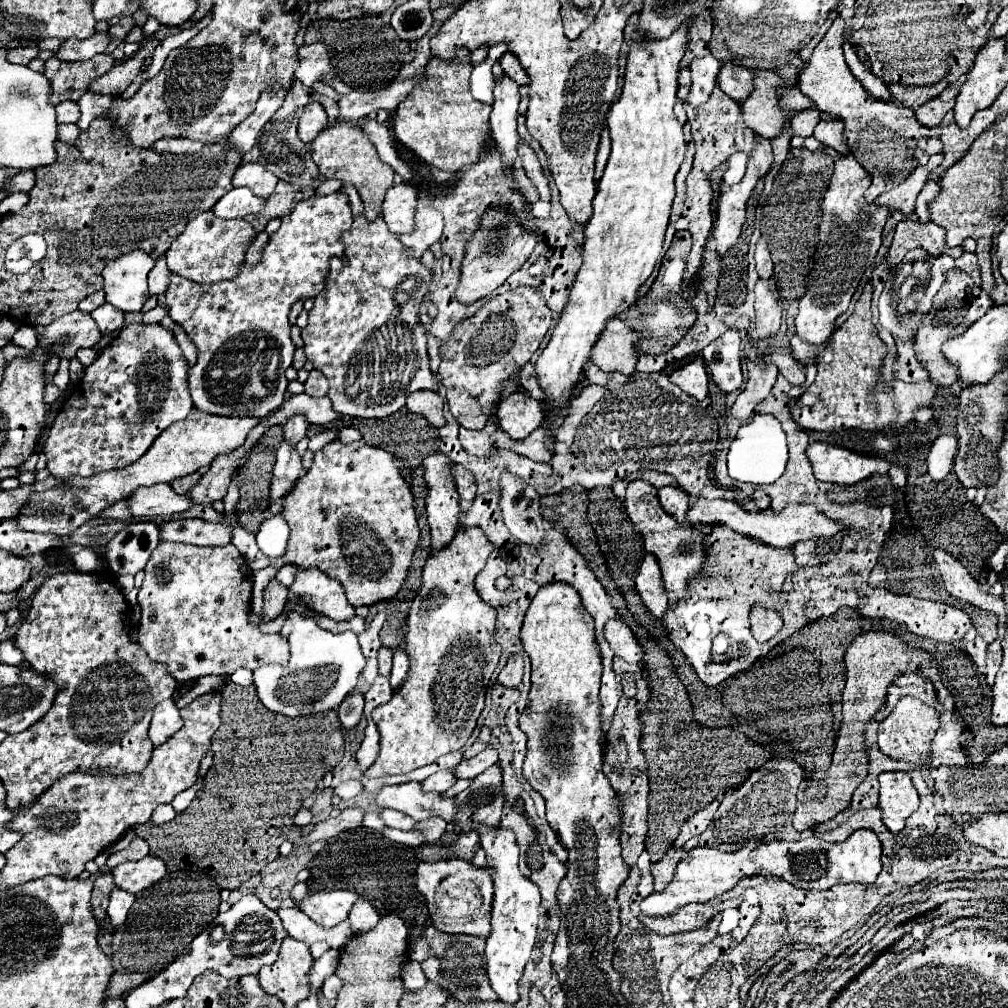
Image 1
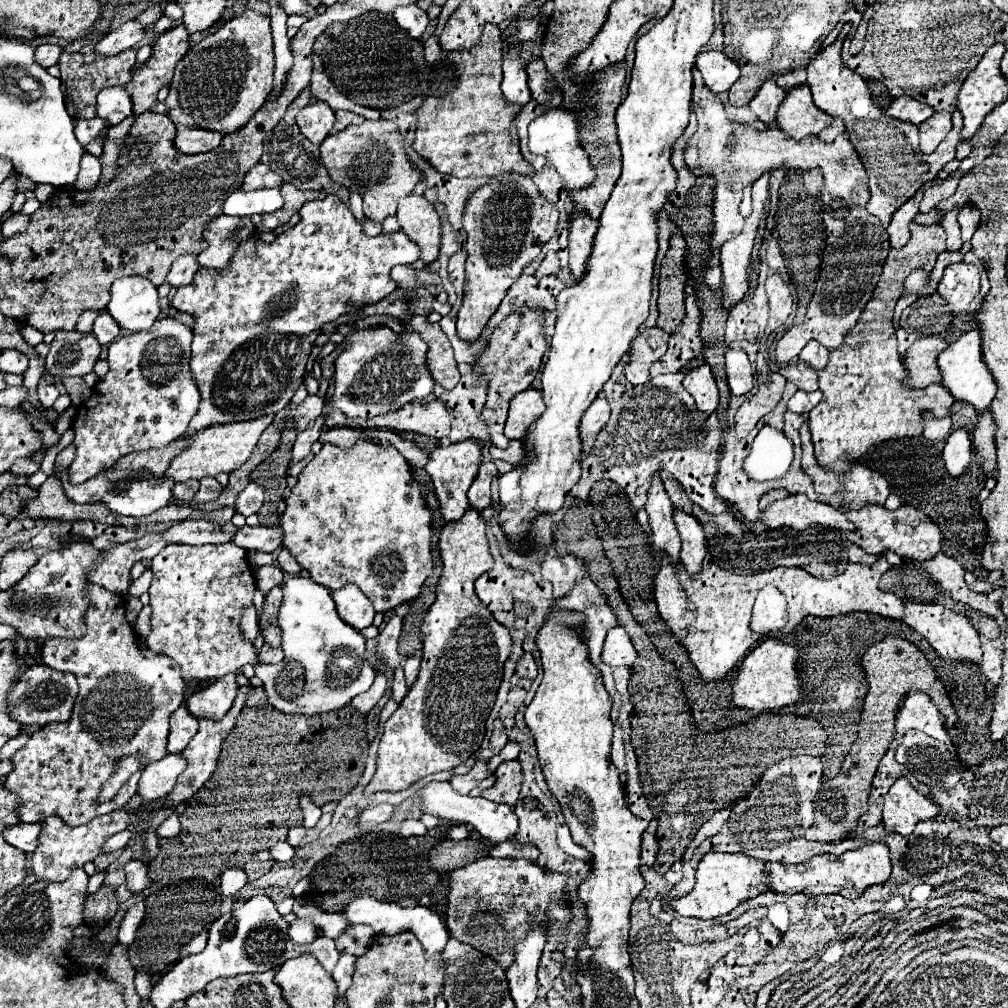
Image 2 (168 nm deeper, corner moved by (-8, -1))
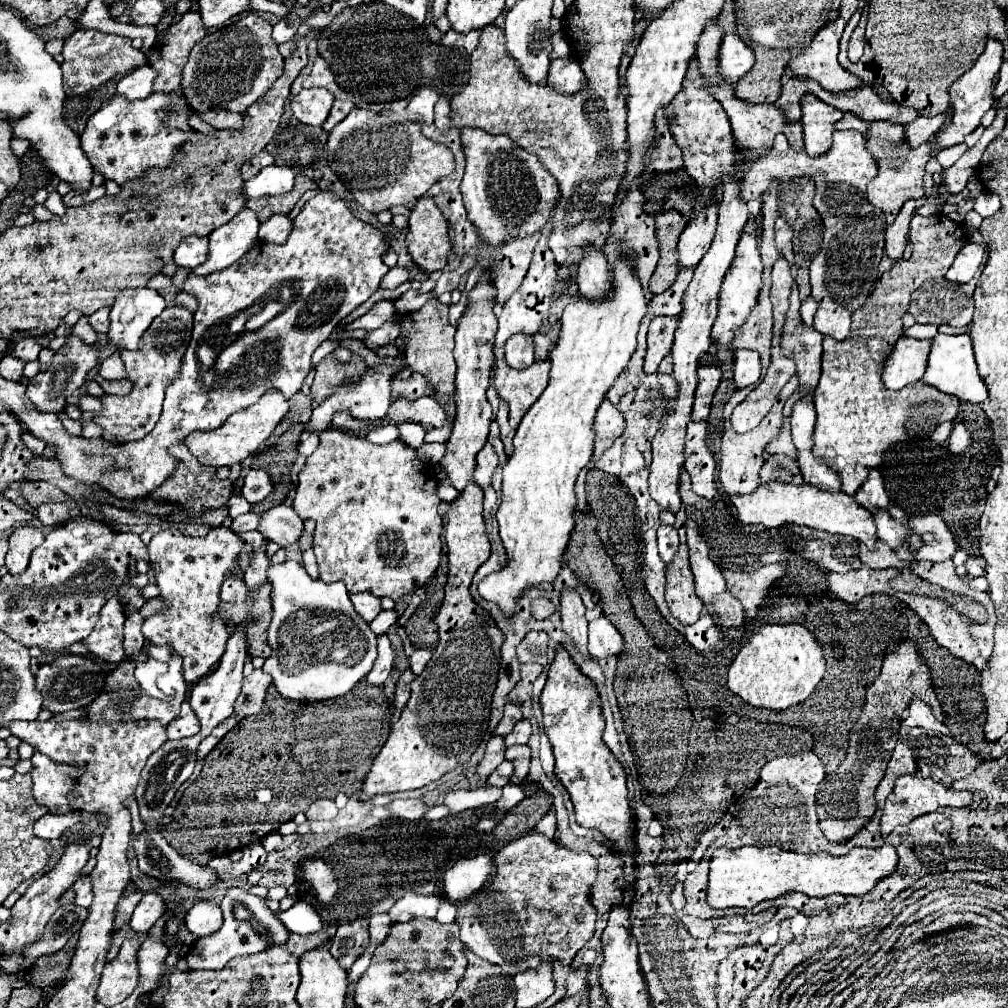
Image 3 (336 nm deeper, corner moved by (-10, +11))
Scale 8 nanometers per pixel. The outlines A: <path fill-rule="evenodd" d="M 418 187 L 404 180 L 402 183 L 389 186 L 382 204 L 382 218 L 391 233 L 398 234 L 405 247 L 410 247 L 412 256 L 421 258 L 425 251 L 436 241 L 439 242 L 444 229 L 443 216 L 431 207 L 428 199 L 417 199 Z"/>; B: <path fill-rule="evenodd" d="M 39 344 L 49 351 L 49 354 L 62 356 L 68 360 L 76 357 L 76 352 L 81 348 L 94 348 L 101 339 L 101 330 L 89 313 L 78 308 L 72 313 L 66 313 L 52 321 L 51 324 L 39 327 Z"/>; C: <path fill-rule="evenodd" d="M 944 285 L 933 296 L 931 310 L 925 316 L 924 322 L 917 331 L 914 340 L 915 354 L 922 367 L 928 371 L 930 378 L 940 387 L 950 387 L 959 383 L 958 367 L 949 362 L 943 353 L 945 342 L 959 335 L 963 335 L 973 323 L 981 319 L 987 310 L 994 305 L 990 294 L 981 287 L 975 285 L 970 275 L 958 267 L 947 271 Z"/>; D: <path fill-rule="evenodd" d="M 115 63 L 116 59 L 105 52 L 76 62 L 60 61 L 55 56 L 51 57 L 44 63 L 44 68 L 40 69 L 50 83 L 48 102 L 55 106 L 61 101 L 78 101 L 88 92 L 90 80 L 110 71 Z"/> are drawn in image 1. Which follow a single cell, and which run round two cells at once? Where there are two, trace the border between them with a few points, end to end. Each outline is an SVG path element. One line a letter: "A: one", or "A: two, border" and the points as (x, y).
A: two, border (419, 199), (413, 217), (413, 229), (408, 233), (401, 233), (399, 235)
B: one
C: one
D: one

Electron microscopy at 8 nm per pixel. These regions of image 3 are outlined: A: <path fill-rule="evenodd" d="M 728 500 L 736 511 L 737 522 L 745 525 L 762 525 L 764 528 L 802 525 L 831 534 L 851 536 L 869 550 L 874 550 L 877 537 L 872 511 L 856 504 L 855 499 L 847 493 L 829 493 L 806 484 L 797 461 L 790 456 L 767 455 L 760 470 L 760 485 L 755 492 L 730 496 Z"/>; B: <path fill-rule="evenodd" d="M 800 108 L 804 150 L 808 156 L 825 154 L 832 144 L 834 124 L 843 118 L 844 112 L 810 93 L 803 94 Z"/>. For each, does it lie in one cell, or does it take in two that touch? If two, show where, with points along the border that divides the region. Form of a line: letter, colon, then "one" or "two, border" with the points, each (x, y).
A: two, border (804, 481), (798, 484), (783, 481), (769, 481), (760, 484)
B: one

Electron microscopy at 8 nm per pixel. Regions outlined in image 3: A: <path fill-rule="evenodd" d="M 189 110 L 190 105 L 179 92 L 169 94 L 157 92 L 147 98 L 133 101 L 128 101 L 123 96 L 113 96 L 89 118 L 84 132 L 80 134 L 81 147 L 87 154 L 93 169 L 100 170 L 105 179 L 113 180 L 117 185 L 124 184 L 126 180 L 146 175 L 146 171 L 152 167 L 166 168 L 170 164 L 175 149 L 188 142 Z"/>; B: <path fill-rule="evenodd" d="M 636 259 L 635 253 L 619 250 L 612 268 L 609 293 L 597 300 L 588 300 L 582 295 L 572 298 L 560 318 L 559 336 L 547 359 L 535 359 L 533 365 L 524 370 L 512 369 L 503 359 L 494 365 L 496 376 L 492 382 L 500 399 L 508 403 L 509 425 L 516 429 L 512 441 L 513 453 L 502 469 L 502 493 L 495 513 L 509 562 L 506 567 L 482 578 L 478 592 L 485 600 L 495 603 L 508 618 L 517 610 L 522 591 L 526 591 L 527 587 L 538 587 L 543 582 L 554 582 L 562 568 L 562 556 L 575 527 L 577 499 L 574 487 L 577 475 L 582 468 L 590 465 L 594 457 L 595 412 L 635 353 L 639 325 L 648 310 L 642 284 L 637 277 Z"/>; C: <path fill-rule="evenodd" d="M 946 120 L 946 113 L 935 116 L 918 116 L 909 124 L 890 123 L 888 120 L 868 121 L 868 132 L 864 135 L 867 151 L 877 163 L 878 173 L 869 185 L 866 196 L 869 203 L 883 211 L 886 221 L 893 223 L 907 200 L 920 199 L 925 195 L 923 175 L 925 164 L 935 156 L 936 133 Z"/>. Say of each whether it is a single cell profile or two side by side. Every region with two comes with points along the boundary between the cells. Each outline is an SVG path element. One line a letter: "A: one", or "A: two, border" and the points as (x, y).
A: one
B: two, border (548, 358), (547, 385), (520, 419), (516, 429)
C: two, border (906, 125), (903, 129), (903, 136), (911, 147), (916, 147), (935, 135)

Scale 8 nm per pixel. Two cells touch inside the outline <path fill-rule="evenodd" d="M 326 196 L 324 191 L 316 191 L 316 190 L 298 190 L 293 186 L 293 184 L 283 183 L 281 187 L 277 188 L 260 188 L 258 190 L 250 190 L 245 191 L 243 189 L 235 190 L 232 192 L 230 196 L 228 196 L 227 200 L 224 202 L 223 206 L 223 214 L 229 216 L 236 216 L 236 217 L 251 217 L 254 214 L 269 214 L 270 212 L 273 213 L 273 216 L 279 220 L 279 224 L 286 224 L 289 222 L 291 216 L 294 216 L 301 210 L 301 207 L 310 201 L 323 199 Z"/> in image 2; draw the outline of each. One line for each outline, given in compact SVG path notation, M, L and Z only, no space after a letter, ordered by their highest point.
M283 183L280 190L284 204L277 212L273 212L273 216L279 220L279 224L289 222L291 216L297 214L305 203L323 199L326 196L324 191L298 190L293 184L288 183Z
M280 187L258 190L235 190L224 202L223 214L236 217L251 217L254 214L269 214L282 208L284 199Z

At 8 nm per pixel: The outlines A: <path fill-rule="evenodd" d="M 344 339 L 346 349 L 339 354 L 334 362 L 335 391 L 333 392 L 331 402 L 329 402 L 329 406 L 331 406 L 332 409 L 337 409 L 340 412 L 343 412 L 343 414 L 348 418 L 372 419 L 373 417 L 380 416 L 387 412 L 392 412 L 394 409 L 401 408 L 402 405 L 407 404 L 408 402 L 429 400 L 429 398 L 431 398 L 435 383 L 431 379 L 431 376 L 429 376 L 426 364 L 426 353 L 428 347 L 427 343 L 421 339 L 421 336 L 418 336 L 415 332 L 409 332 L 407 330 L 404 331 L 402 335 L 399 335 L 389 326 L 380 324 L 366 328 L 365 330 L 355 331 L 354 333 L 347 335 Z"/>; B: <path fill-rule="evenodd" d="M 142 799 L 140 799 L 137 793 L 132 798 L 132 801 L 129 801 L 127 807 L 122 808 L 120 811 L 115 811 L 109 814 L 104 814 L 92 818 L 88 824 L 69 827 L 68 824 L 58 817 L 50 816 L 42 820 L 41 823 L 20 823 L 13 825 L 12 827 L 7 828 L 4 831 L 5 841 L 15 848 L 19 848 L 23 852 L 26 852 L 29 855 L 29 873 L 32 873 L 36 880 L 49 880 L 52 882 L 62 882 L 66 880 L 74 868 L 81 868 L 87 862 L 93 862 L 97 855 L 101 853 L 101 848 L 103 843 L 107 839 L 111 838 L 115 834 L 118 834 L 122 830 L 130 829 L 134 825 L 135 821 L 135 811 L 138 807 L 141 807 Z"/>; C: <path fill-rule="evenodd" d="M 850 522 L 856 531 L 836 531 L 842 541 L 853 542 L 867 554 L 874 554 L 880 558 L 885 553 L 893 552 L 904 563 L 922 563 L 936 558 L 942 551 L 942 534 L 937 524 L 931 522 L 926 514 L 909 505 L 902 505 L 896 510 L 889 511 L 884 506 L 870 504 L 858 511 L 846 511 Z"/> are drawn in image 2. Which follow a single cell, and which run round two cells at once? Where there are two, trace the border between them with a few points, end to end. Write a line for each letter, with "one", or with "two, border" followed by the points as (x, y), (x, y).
A: one
B: two, border (41, 823), (39, 843), (30, 856)
C: one

